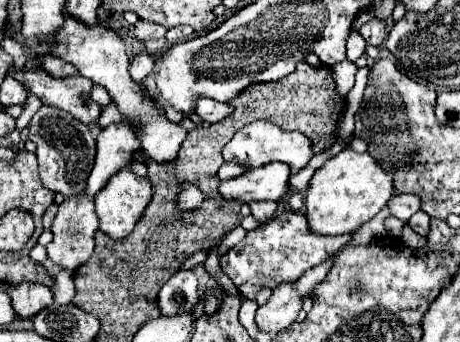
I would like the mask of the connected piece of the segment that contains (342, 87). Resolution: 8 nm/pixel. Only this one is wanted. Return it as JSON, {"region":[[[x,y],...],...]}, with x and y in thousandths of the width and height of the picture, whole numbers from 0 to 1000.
{"region":[[[748,175],[748,181],[739,181],[739,187],[730,187],[730,193],[722,193],[726,199],[726,234],[730,234],[730,257],[735,257],[735,269],[743,275],[743,281],[752,281],[757,269],[761,269],[761,257],[770,251],[770,216],[774,216],[774,187],[770,181],[761,181],[761,175]]]}

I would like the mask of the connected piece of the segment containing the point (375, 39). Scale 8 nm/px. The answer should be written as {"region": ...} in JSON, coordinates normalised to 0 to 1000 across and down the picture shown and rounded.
{"region":[[[813,53],[813,58],[804,58],[800,70],[791,70],[791,76],[783,82],[783,99],[787,99],[787,111],[791,111],[800,129],[809,129],[809,135],[830,135],[835,117],[839,117],[839,64],[826,64],[822,53]]]}

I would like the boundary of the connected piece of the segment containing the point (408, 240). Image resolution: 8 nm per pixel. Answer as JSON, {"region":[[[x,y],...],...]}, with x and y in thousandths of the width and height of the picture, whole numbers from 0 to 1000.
{"region":[[[883,661],[878,678],[874,678],[874,708],[883,713],[883,722],[907,731],[926,713],[928,693],[904,684],[891,661]]]}

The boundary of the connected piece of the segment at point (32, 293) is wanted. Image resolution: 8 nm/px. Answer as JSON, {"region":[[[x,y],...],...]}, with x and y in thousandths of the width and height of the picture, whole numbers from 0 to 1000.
{"region":[[[48,825],[39,836],[17,836],[17,865],[26,871],[26,901],[43,930],[70,930],[91,901],[109,895],[117,860],[109,842],[74,825]]]}

